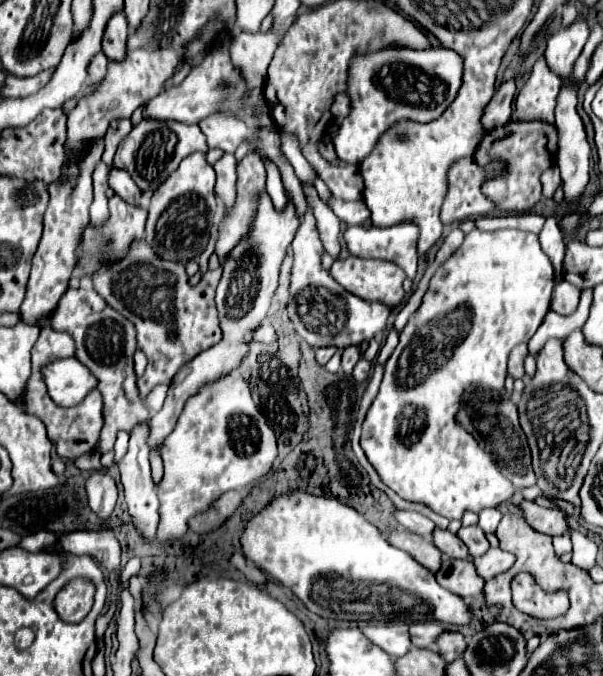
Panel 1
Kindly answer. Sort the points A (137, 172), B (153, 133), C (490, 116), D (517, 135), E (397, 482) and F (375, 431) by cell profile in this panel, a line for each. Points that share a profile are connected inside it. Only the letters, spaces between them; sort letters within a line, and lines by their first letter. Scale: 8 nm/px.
A B
C
D
E F

